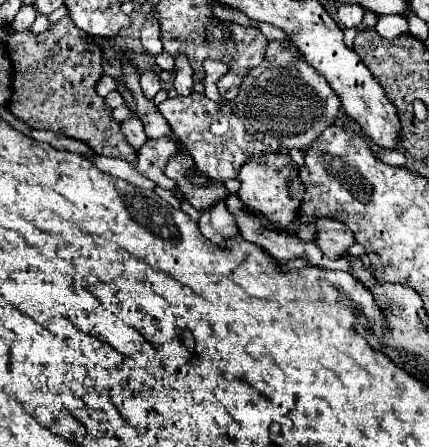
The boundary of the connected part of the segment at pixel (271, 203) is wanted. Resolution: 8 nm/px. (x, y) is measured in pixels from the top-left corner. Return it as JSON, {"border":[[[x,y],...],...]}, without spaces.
{"border":[[[273,152],[265,156],[251,156],[239,170],[239,182],[241,182],[241,188],[237,194],[249,210],[263,214],[269,222],[279,224],[283,228],[287,228],[299,218],[297,208],[301,206],[305,188],[297,176],[295,162],[291,160],[289,154]]]}

